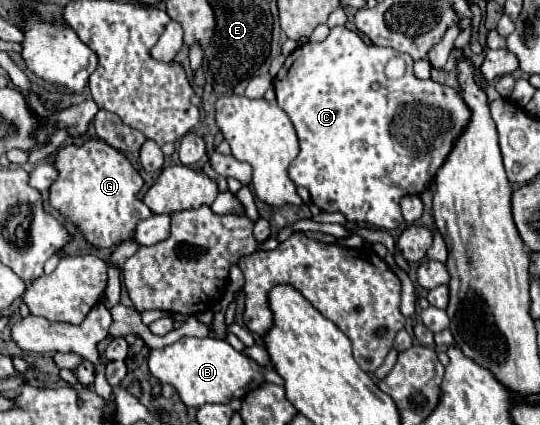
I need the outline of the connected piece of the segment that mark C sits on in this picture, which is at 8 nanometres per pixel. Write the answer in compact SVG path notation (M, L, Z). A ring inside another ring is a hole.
M346 26L332 28L324 42L308 42L296 48L274 78L274 90L278 106L292 120L300 140L300 154L288 168L290 180L296 186L304 186L322 212L342 212L350 222L384 230L392 230L402 222L402 196L422 194L428 188L428 182L436 176L454 140L470 120L470 110L458 90L434 80L416 78L408 54L396 52L394 48L368 46ZM398 56L406 62L406 76L390 80L384 74L384 66L390 58Z

